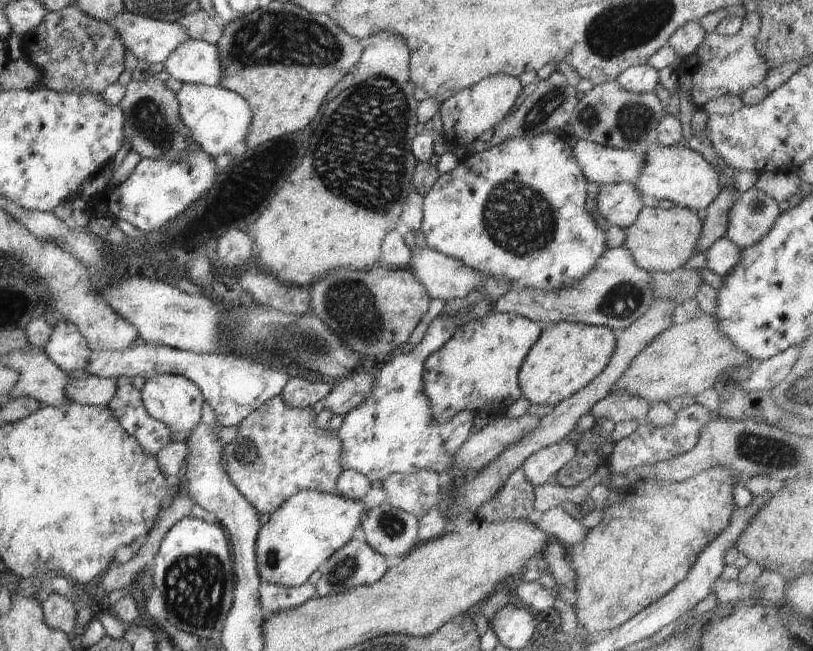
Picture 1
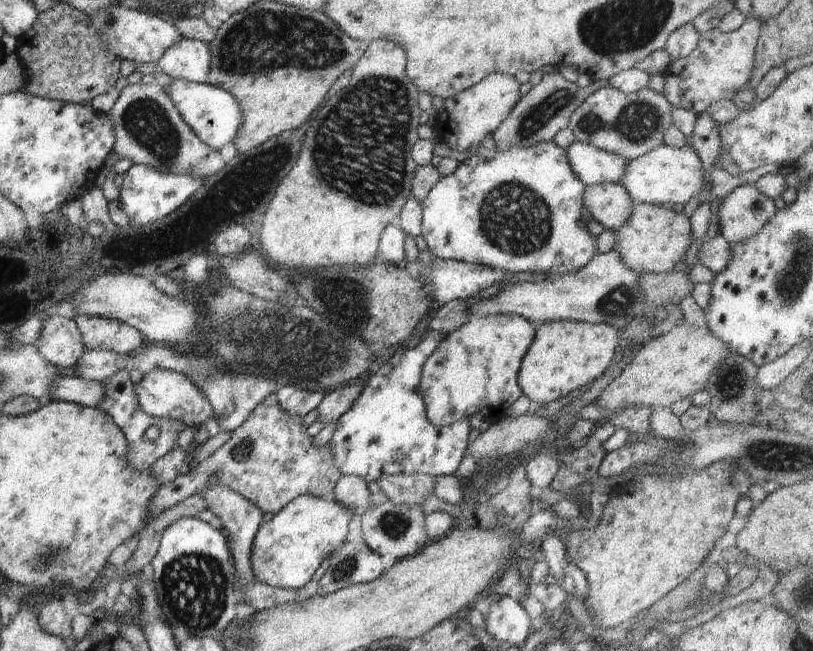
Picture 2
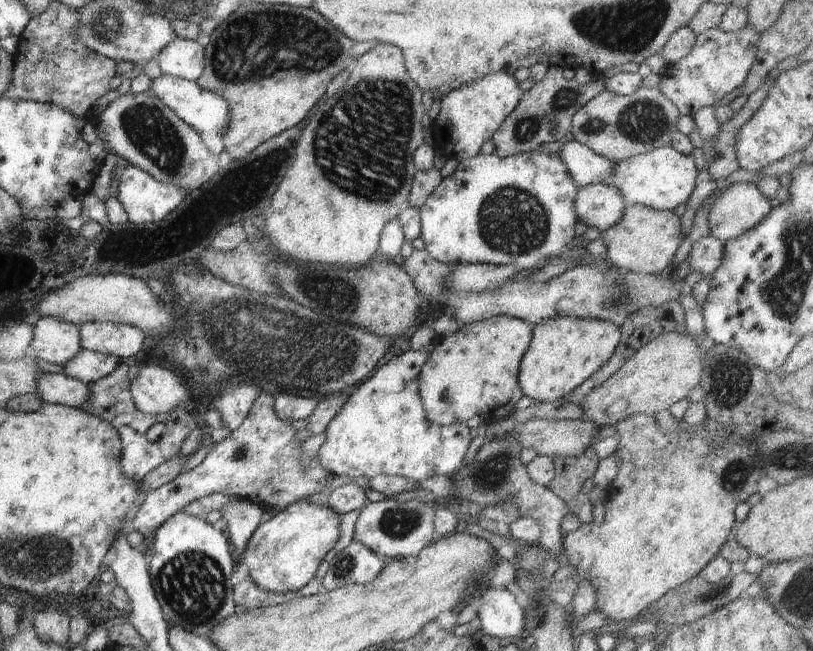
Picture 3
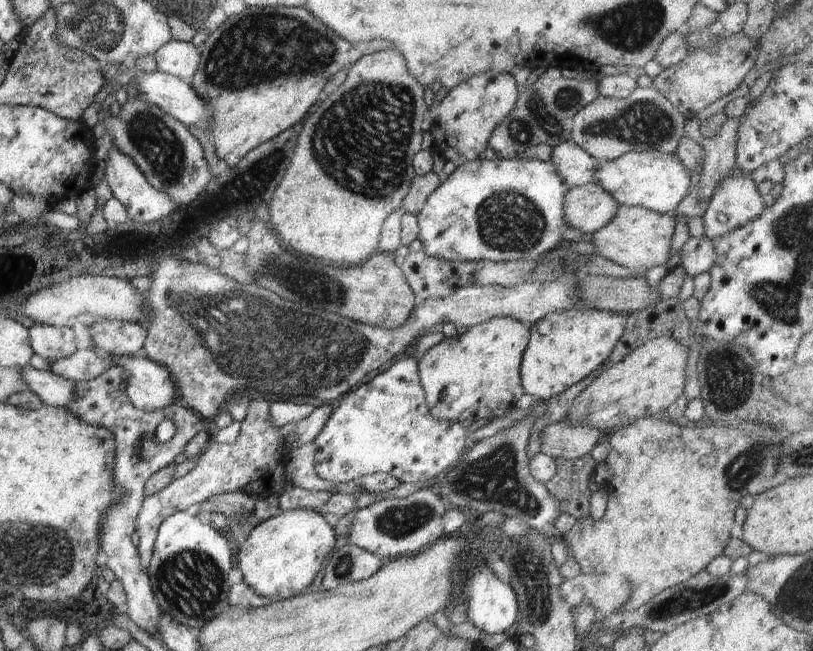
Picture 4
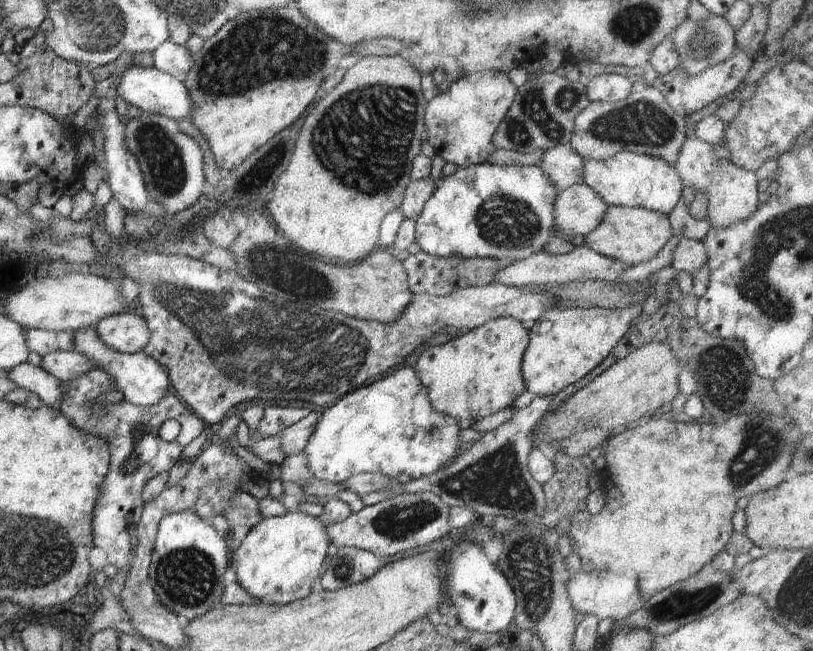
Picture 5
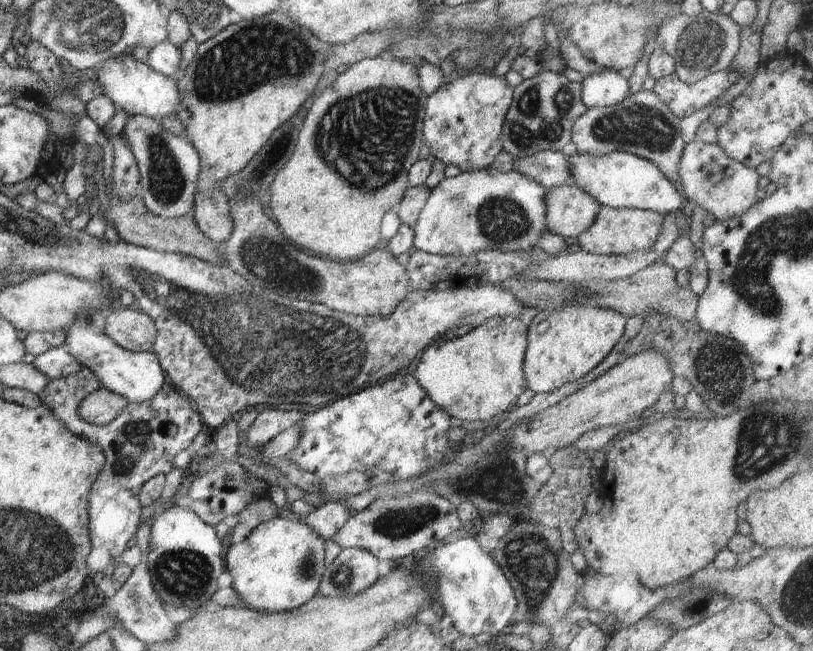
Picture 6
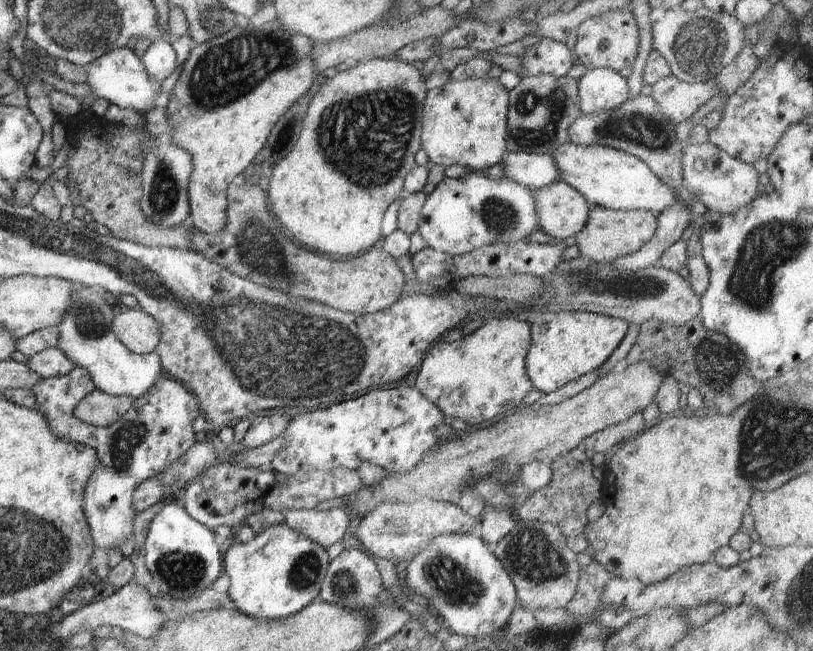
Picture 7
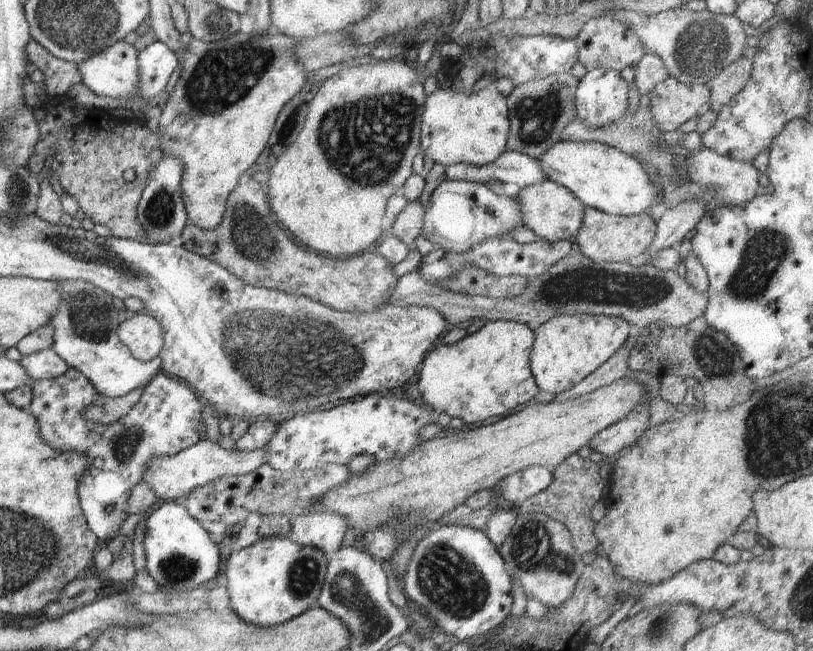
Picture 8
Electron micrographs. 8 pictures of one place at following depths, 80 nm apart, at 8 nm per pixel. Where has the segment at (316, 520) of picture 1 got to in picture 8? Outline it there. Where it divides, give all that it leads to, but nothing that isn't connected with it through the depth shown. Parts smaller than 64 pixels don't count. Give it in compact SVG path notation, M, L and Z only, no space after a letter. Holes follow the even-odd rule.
M291 536L261 538L260 542L232 553L222 577L229 592L229 607L244 621L259 627L281 625L294 617L319 607L319 594L327 573L328 556L311 546L294 542Z

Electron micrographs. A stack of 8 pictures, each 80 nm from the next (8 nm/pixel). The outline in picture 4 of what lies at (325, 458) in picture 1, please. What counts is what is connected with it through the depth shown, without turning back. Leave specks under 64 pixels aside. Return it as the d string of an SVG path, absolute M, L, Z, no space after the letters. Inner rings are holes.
M253 396L248 406L246 417L236 441L232 444L210 443L200 453L198 464L186 476L177 478L156 494L146 496L142 500L140 513L136 518L136 531L138 533L138 553L142 566L148 567L150 558L154 553L154 544L162 522L168 516L179 511L186 511L190 506L205 502L208 498L221 493L246 492L250 496L282 496L286 486L294 486L287 478L286 470L289 453L283 447L286 442L280 428L270 424L270 400L265 397Z

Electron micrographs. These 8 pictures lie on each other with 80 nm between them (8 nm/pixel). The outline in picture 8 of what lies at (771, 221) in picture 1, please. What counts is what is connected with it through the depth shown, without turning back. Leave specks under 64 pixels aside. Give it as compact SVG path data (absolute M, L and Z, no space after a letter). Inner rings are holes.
M710 149L698 150L688 153L686 158L689 164L689 175L691 182L696 182L709 190L716 188L715 199L722 199L723 206L740 206L756 196L756 190L759 186L758 177L760 172L751 162L739 161L733 158L720 156L717 152Z

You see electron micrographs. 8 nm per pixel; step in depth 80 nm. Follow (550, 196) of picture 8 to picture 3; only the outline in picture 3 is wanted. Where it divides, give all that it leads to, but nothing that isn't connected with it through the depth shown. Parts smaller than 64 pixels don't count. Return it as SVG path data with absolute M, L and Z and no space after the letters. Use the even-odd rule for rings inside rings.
M604 182L579 188L574 198L578 219L601 232L618 224L627 206L622 192Z

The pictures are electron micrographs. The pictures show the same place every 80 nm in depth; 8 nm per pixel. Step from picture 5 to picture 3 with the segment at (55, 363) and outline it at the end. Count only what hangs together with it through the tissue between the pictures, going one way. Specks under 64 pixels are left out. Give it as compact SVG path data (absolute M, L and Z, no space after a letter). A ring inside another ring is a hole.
M82 349L64 364L64 374L88 385L112 374L121 362L118 356Z

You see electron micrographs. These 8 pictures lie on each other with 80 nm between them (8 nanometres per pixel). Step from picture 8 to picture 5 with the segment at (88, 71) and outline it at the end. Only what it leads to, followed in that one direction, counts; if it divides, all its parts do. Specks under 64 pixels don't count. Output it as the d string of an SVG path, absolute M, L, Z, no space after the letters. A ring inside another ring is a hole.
M134 63L128 66L119 77L116 92L117 97L120 96L124 102L127 102L132 110L154 112L178 122L190 121L190 111L194 111L189 90L184 83L154 66L143 67Z

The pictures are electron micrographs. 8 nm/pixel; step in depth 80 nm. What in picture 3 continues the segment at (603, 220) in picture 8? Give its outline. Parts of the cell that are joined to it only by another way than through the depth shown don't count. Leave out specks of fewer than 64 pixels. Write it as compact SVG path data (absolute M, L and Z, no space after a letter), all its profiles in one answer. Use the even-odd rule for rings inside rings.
M642 204L628 205L620 222L601 232L606 242L606 256L624 272L656 275L670 270L675 254L686 238L681 222L680 216L676 216L673 211L654 210Z

